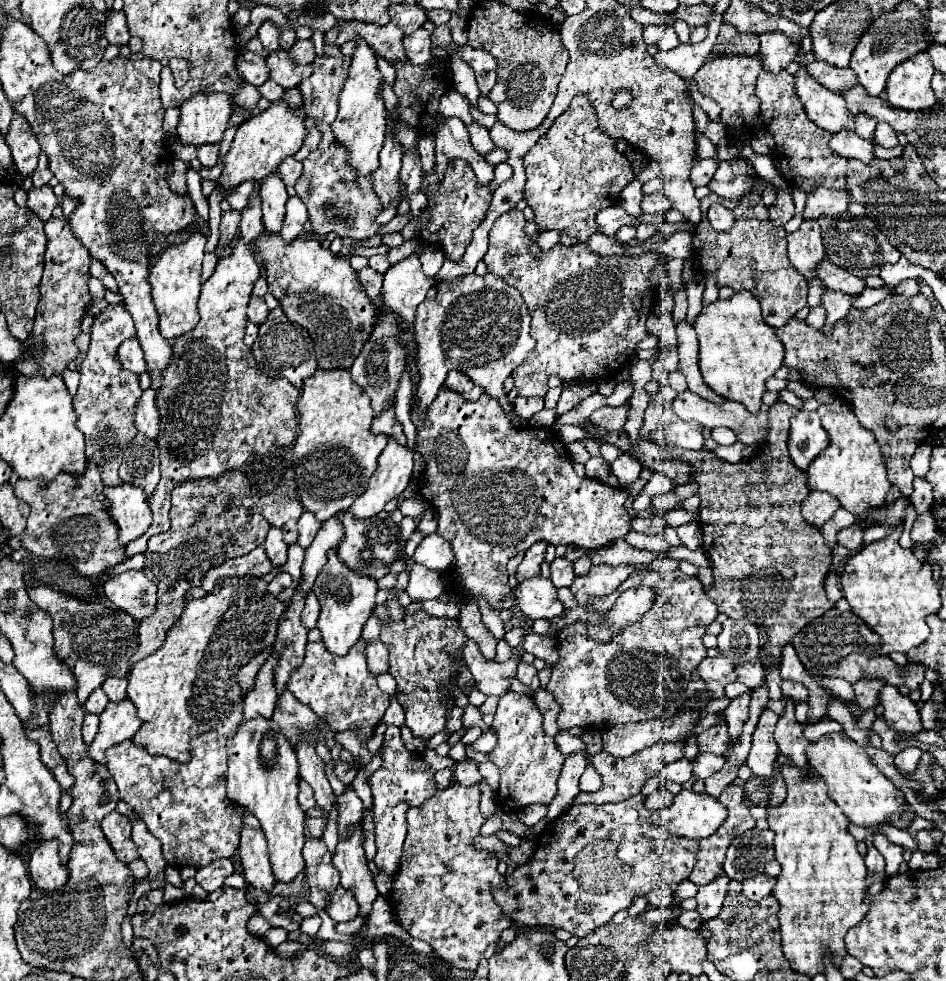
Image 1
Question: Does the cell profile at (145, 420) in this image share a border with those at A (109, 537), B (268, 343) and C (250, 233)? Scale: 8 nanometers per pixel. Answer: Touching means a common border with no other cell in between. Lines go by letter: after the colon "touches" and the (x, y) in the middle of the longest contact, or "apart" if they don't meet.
A: apart
B: apart
C: touches (157, 412)

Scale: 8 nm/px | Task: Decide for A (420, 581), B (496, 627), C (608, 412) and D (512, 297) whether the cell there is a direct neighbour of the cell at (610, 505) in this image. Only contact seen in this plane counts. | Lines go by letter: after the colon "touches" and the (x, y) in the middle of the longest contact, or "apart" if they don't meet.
A: touches (446, 581)
B: touches (487, 604)
C: apart
D: touches (428, 406)

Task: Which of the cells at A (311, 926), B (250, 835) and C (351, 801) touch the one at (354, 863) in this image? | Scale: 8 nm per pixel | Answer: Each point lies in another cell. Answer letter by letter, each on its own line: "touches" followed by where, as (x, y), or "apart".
A: apart
B: apart
C: touches (347, 830)

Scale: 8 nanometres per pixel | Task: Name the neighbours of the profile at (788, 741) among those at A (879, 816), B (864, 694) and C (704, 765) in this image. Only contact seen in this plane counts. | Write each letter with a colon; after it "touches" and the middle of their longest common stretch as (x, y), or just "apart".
A: touches (806, 755)
B: apart
C: apart

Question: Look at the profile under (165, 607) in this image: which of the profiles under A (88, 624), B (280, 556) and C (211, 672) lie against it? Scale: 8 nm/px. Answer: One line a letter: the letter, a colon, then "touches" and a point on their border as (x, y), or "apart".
A: touches (135, 647)
B: touches (266, 535)
C: touches (162, 642)

